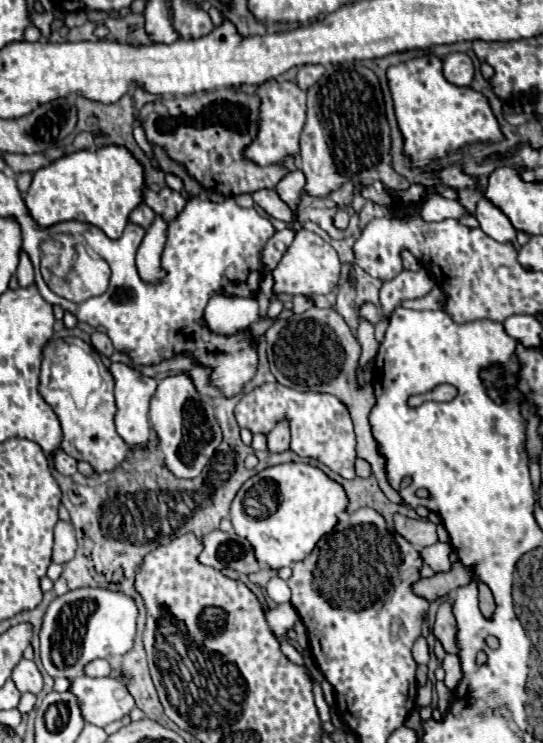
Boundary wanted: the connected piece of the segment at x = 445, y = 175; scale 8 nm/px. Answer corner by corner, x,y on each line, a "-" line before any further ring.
458,167
444,169
444,171
440,173
440,177
442,177
442,181
444,181
446,185
450,185
450,187
454,187
454,189
460,189
460,187
474,187
474,185
476,185
476,181
470,179
470,177
466,177
464,173
460,173

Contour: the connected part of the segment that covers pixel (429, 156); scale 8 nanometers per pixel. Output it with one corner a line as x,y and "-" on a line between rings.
420,57
388,69
388,83
394,97
394,111
404,135
404,153
412,165
424,167
446,153
476,141
500,141
498,121
480,93
470,87
456,87
442,75
438,57

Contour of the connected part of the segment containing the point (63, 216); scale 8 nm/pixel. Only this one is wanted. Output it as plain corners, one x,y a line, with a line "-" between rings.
108,145
98,151
74,151
34,173
26,195
30,217
40,229
62,221
82,221
102,229
110,239
118,239
128,223
130,211
142,201
142,165
128,149

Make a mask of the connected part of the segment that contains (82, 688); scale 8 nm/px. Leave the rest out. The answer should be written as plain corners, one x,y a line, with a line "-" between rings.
76,677
70,683
72,695
80,703
80,711
86,723
106,727
108,723
122,719
134,707
134,699
128,689
112,677

